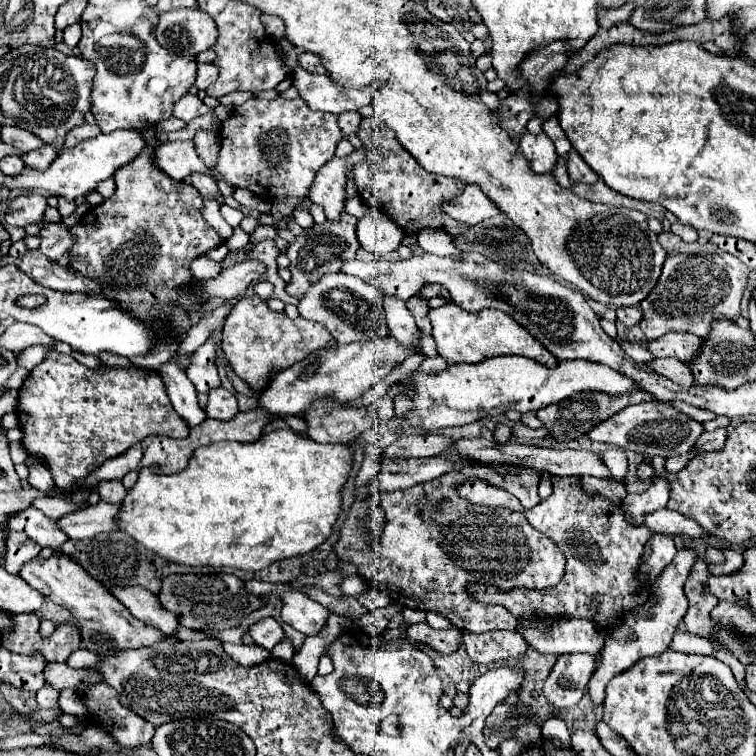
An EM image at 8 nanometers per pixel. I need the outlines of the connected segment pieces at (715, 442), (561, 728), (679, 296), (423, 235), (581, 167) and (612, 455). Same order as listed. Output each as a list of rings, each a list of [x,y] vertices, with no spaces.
[[[715,429],[711,433],[703,433],[699,439],[697,439],[697,445],[701,451],[713,451],[713,449],[721,449],[721,445],[725,443],[727,439],[727,429]]]
[[[557,716],[548,719],[541,729],[543,737],[549,737],[553,741],[559,741],[561,745],[569,747],[571,745],[571,735],[566,723]]]
[[[701,243],[681,245],[679,253],[667,253],[661,277],[653,291],[639,303],[643,319],[639,323],[647,339],[657,339],[669,331],[687,331],[707,339],[715,315],[735,321],[741,315],[739,303],[747,289],[749,269],[737,257],[705,247]]]
[[[425,229],[417,237],[419,247],[425,253],[435,253],[435,255],[457,255],[461,249],[451,241],[451,235],[439,229]]]
[[[571,149],[567,155],[567,173],[573,183],[595,183],[599,179],[575,149]]]
[[[609,449],[609,451],[605,451],[601,455],[601,459],[607,465],[607,469],[613,473],[613,479],[625,483],[627,473],[629,473],[629,461],[627,461],[625,451],[621,451],[621,449]]]

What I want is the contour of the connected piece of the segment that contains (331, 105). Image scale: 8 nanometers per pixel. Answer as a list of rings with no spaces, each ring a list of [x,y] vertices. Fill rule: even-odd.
[[[281,39],[279,43],[281,43],[281,49],[283,49],[283,61],[293,71],[293,85],[297,87],[299,95],[305,99],[305,103],[311,109],[315,109],[315,111],[329,111],[329,113],[341,115],[345,111],[359,111],[361,107],[371,103],[373,93],[375,93],[375,89],[371,85],[367,85],[367,87],[345,87],[345,85],[337,83],[333,77],[329,77],[327,73],[325,75],[309,73],[305,69],[301,69],[301,65],[297,63],[297,53],[293,51],[293,45],[289,41],[285,41],[285,39]]]

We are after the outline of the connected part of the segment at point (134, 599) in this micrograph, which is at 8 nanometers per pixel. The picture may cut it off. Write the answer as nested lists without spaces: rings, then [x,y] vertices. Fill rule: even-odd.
[[[125,587],[125,589],[113,589],[113,595],[129,609],[129,613],[155,629],[159,629],[163,635],[175,635],[179,629],[177,615],[169,613],[161,603],[159,597],[149,593],[141,587]]]

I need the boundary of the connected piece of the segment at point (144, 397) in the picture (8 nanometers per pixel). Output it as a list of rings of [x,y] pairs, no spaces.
[[[47,353],[43,363],[39,363],[25,379],[17,397],[19,429],[23,433],[21,445],[31,455],[43,461],[51,471],[53,483],[57,489],[79,487],[93,469],[99,469],[107,459],[117,457],[141,443],[149,435],[167,435],[167,437],[187,437],[189,425],[177,417],[175,409],[169,405],[165,385],[157,371],[153,369],[117,369],[117,367],[99,367],[87,369],[79,365],[71,355]]]

